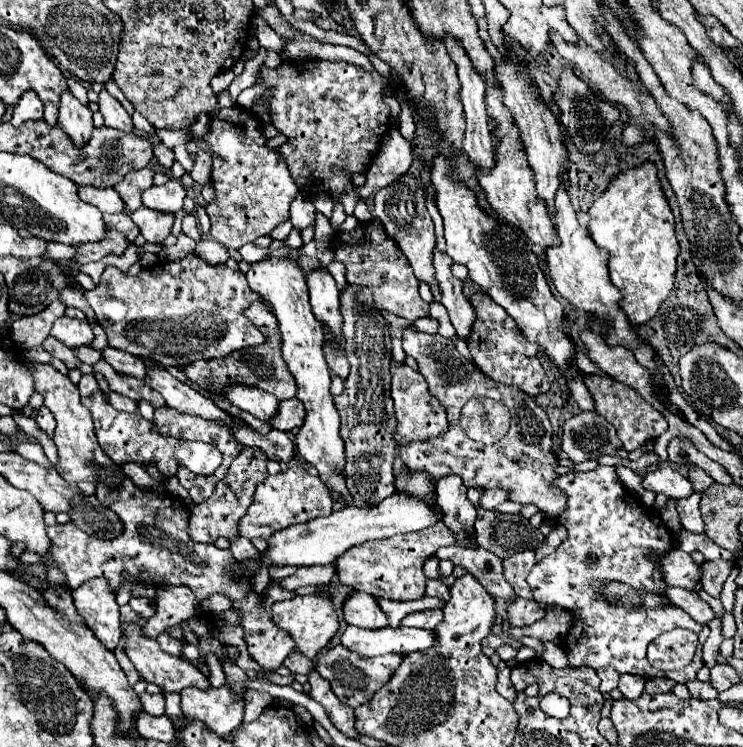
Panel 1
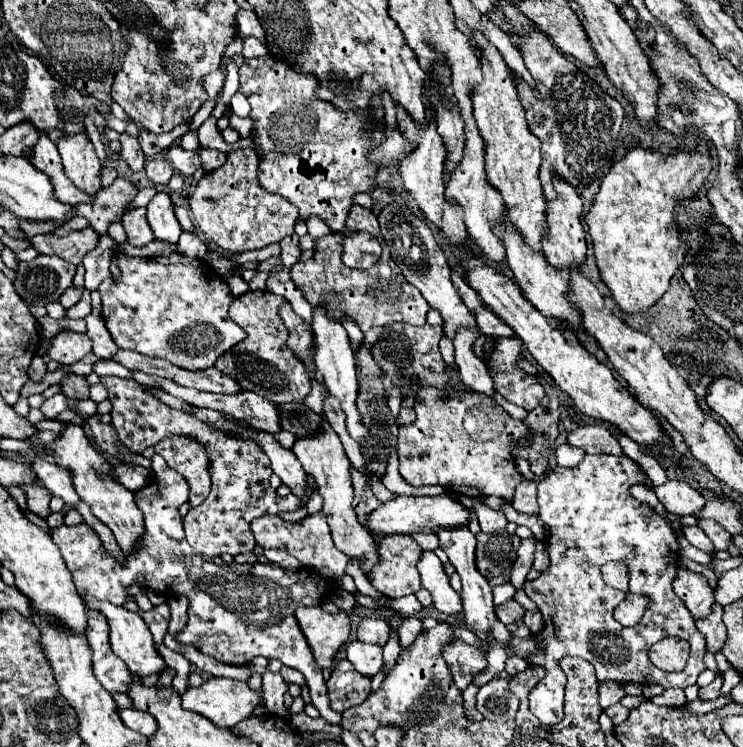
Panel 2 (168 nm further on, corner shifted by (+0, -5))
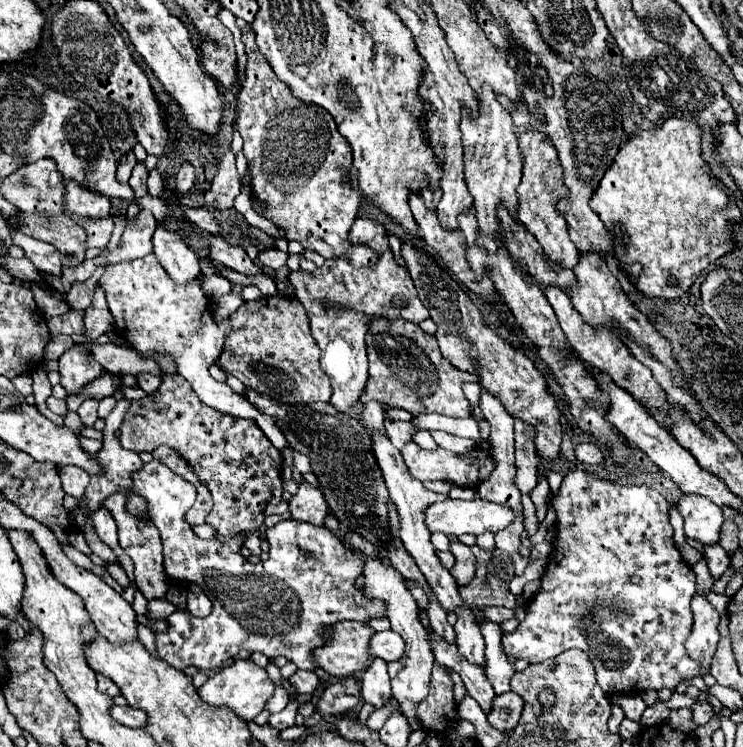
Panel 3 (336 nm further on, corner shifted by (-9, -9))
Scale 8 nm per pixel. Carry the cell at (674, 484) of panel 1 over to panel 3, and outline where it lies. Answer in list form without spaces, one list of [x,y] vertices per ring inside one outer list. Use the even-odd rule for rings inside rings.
[[[684,494],[678,500],[678,510],[684,518],[686,538],[696,540],[704,546],[718,544],[720,526],[724,524],[722,508],[714,506],[708,498],[698,498],[696,494]]]

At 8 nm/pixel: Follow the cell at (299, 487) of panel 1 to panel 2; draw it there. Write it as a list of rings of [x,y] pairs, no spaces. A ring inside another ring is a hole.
[[[323,512],[309,514],[297,522],[287,522],[277,514],[265,514],[259,518],[253,518],[251,530],[253,530],[257,546],[261,546],[261,548],[287,548],[289,554],[295,556],[303,566],[309,566],[317,574],[325,576],[327,580],[337,582],[345,574],[345,566],[349,564],[349,556],[345,556],[333,544],[331,534],[329,534],[329,524],[327,524],[327,518]]]

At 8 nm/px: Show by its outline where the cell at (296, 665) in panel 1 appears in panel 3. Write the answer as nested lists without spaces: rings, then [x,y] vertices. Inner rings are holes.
[[[298,670],[294,676],[288,678],[288,682],[292,684],[292,688],[298,694],[312,694],[318,686],[318,676],[314,672],[306,672],[306,670]]]

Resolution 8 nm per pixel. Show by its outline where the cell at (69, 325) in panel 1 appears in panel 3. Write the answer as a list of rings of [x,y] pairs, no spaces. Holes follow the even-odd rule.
[[[80,344],[64,352],[58,362],[60,362],[58,372],[62,376],[60,384],[64,386],[68,394],[78,394],[82,386],[86,386],[90,380],[94,380],[102,372],[102,366],[98,366],[94,358],[86,354],[86,348]]]

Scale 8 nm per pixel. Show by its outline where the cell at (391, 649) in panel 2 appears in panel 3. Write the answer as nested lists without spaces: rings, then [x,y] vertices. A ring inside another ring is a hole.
[[[374,710],[370,716],[368,716],[368,726],[372,728],[372,730],[380,730],[382,728],[382,724],[384,724],[384,720],[386,720],[386,714],[390,714],[390,710]]]

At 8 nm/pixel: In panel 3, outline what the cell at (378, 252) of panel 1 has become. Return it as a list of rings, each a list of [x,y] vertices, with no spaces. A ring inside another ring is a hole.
[[[358,218],[348,232],[348,240],[352,244],[364,244],[372,250],[378,250],[378,262],[372,268],[356,268],[350,266],[346,258],[330,258],[314,272],[298,270],[290,274],[290,284],[294,286],[298,300],[304,304],[310,322],[312,334],[322,350],[322,370],[330,376],[332,382],[332,400],[330,404],[348,412],[360,398],[364,384],[368,380],[368,358],[366,358],[366,324],[370,324],[372,316],[386,318],[404,318],[408,322],[420,324],[428,318],[428,310],[422,306],[414,282],[402,266],[394,262],[392,250],[388,246],[386,230],[368,218]],[[330,300],[334,304],[342,304],[344,312],[338,310],[322,310],[318,302]]]

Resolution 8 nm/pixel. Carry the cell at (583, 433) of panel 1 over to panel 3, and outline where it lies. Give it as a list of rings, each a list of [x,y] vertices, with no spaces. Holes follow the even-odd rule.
[[[580,444],[576,448],[574,456],[582,464],[600,464],[602,462],[602,452],[598,450],[596,444]]]

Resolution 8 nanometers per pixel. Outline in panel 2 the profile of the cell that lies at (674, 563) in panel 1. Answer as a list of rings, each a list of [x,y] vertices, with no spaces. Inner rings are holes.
[[[679,566],[677,578],[673,580],[673,592],[685,602],[693,618],[705,618],[707,614],[711,614],[715,594],[703,574]]]

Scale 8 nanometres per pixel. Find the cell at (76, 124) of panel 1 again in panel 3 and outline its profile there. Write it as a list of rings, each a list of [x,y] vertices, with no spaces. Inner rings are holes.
[[[66,182],[64,192],[64,214],[76,214],[80,218],[106,218],[110,210],[110,202],[102,194],[94,194],[86,190],[86,186],[74,186],[74,182]]]

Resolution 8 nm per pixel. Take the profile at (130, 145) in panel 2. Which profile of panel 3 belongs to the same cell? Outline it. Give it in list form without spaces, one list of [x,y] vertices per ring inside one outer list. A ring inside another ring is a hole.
[[[136,164],[128,180],[130,188],[134,190],[134,204],[138,204],[138,200],[146,194],[146,178],[148,178],[148,170],[144,168],[144,164]]]

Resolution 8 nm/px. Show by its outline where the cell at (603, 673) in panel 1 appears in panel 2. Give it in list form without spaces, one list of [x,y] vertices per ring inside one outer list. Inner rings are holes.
[[[605,680],[599,684],[599,696],[601,696],[601,708],[605,710],[605,708],[617,704],[625,696],[625,692],[623,692],[623,686],[619,682]]]

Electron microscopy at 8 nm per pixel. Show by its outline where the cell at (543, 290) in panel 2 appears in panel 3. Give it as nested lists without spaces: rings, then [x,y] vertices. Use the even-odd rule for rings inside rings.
[[[544,290],[550,306],[554,308],[556,316],[558,316],[558,324],[560,328],[564,330],[570,346],[574,348],[574,352],[578,354],[578,358],[582,362],[588,362],[596,372],[602,372],[606,376],[612,378],[612,382],[626,390],[636,402],[640,402],[642,406],[646,408],[656,408],[656,410],[670,410],[668,402],[666,402],[666,394],[664,390],[660,388],[660,384],[652,378],[652,372],[642,364],[638,362],[630,352],[628,348],[624,346],[624,342],[618,338],[618,334],[614,334],[614,330],[610,328],[602,328],[602,330],[590,330],[590,326],[586,326],[586,322],[582,322],[582,316],[574,310],[572,302],[570,302],[570,294],[566,294],[564,290]]]

